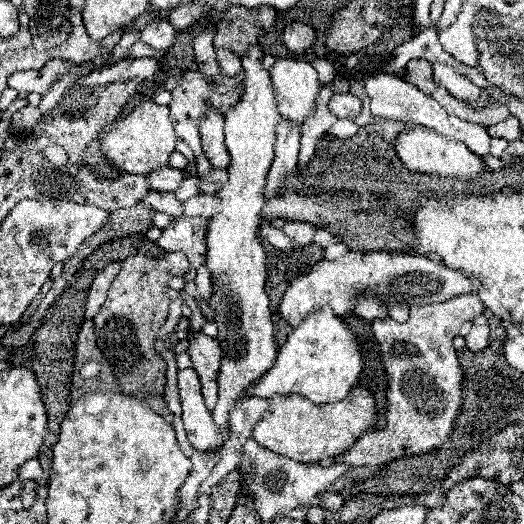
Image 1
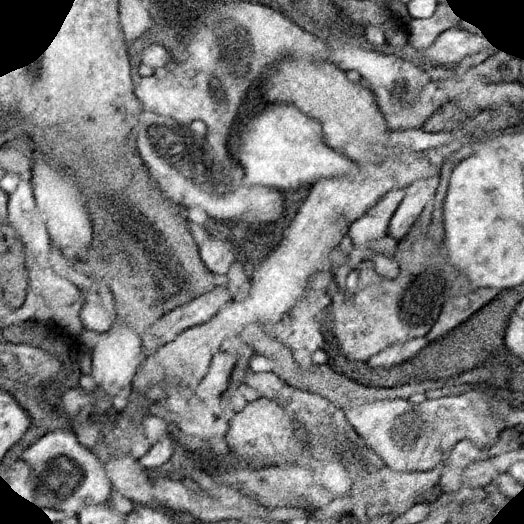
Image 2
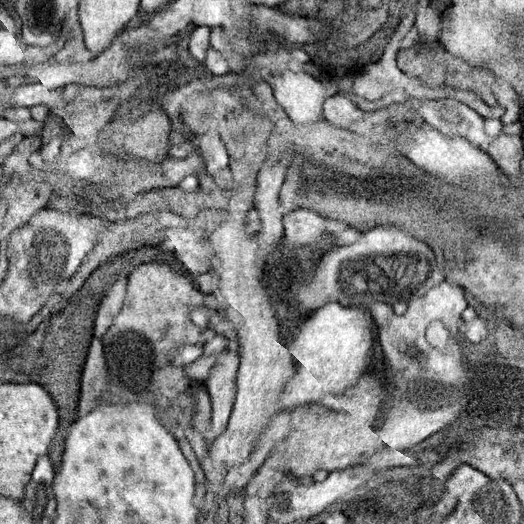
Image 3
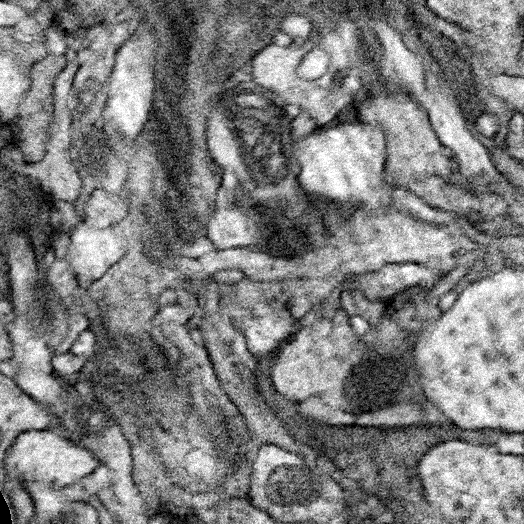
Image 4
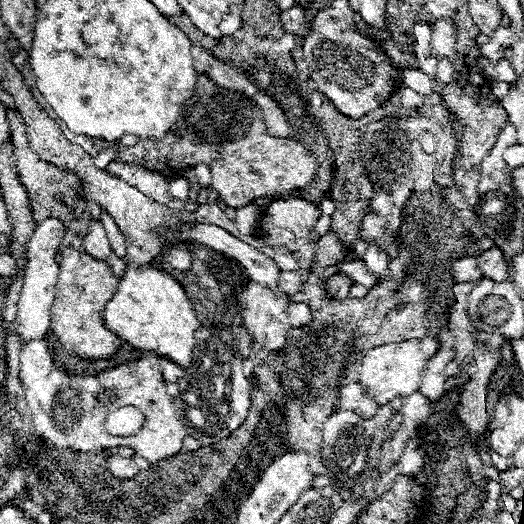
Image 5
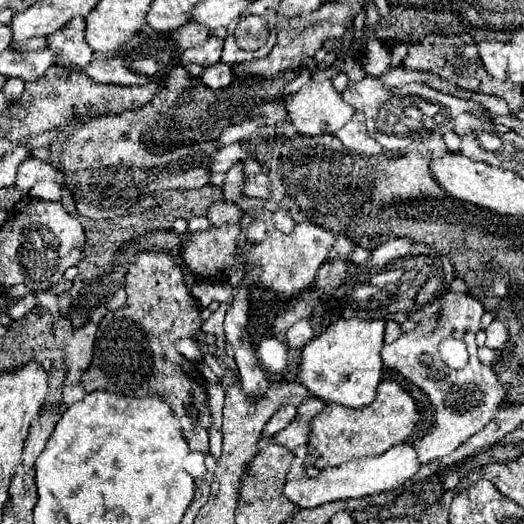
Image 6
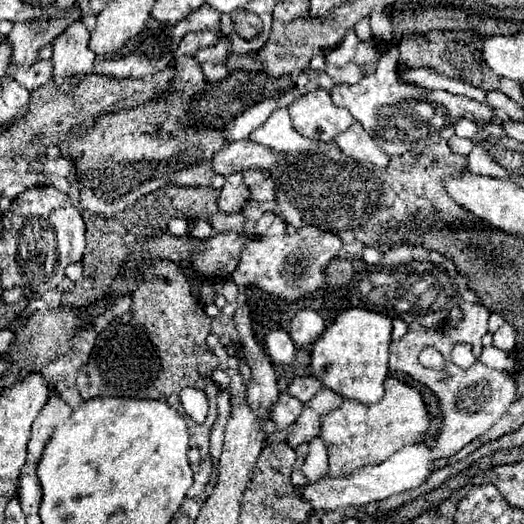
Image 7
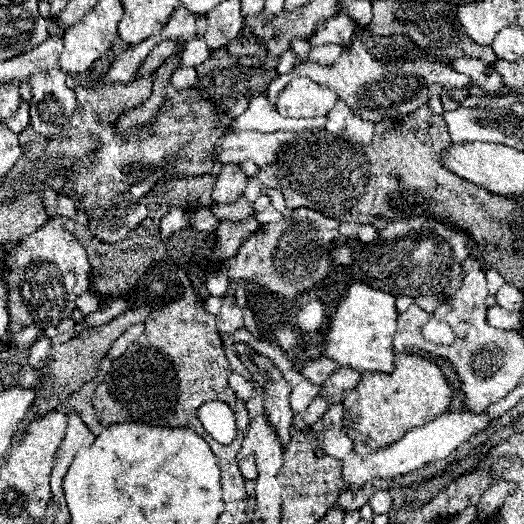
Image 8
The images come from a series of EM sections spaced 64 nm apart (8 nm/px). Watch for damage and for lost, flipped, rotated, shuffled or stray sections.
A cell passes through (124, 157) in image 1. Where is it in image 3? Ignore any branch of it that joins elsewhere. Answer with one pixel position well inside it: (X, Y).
(147, 137)

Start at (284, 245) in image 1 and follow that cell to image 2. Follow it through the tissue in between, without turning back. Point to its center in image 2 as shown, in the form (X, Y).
(239, 282)

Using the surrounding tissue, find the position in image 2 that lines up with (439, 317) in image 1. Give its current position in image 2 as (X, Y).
(172, 100)

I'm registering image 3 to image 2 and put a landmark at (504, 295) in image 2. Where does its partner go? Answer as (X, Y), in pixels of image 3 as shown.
(73, 415)

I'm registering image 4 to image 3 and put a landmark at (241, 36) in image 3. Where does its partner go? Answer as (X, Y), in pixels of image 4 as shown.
(51, 324)

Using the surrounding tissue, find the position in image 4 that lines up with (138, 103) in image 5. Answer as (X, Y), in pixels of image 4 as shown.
(460, 337)

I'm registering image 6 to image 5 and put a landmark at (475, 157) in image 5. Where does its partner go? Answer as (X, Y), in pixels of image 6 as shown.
(96, 93)

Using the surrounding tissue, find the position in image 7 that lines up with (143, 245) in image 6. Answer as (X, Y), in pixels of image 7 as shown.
(140, 246)

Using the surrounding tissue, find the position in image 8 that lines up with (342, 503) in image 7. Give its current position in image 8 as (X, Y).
(366, 474)

